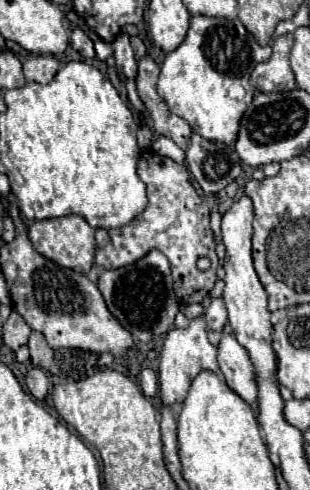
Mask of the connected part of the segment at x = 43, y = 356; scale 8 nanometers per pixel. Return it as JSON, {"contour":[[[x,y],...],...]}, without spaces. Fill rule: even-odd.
{"contour":[[[38,331],[30,333],[30,359],[36,367],[50,371],[52,375],[64,377],[68,381],[78,381],[88,377],[98,361],[96,353],[82,349],[50,349],[44,335]]]}

